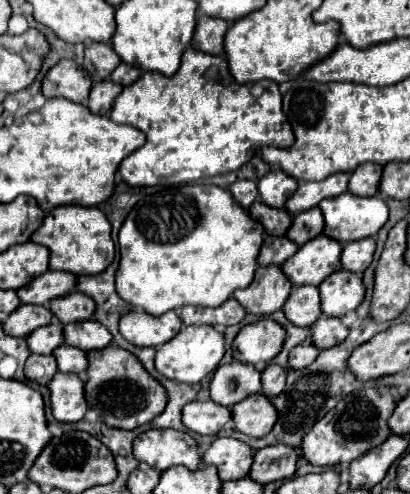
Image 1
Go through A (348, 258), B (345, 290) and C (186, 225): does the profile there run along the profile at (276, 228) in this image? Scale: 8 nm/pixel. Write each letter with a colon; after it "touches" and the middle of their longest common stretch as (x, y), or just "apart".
A: apart
B: apart
C: touches (257, 221)

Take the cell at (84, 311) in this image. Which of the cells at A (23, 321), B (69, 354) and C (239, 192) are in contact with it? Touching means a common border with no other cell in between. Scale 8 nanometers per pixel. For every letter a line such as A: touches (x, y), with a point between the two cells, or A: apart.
A: touches (52, 312)
B: apart
C: apart

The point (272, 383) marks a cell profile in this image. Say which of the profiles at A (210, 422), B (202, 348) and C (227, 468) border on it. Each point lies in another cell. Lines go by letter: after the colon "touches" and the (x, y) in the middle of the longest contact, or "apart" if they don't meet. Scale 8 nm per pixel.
A: apart
B: apart
C: apart

